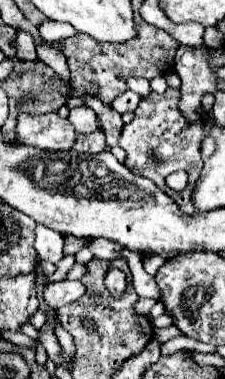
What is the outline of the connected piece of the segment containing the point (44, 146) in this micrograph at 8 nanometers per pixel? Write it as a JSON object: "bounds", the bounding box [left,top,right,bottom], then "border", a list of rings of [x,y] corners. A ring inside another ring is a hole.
{"bounds":[17,112,75,150],"border":[[[55,112],[41,116],[19,114],[17,136],[17,144],[31,144],[41,150],[71,150],[71,144],[75,142],[71,122]]]}

